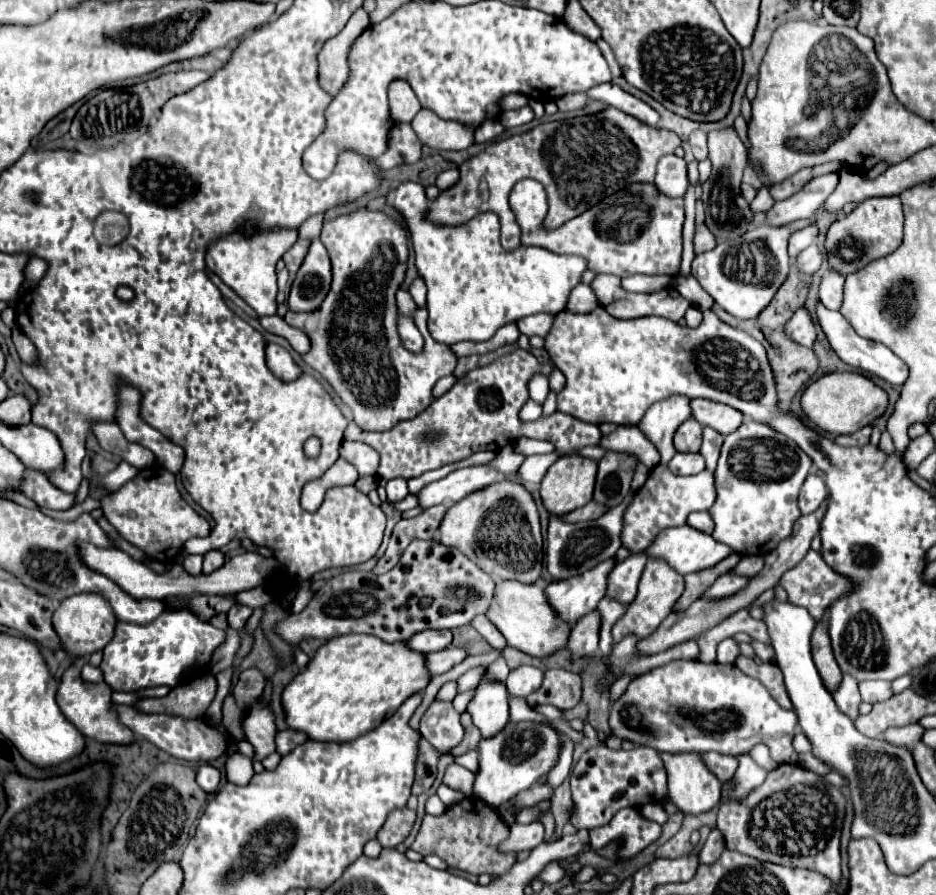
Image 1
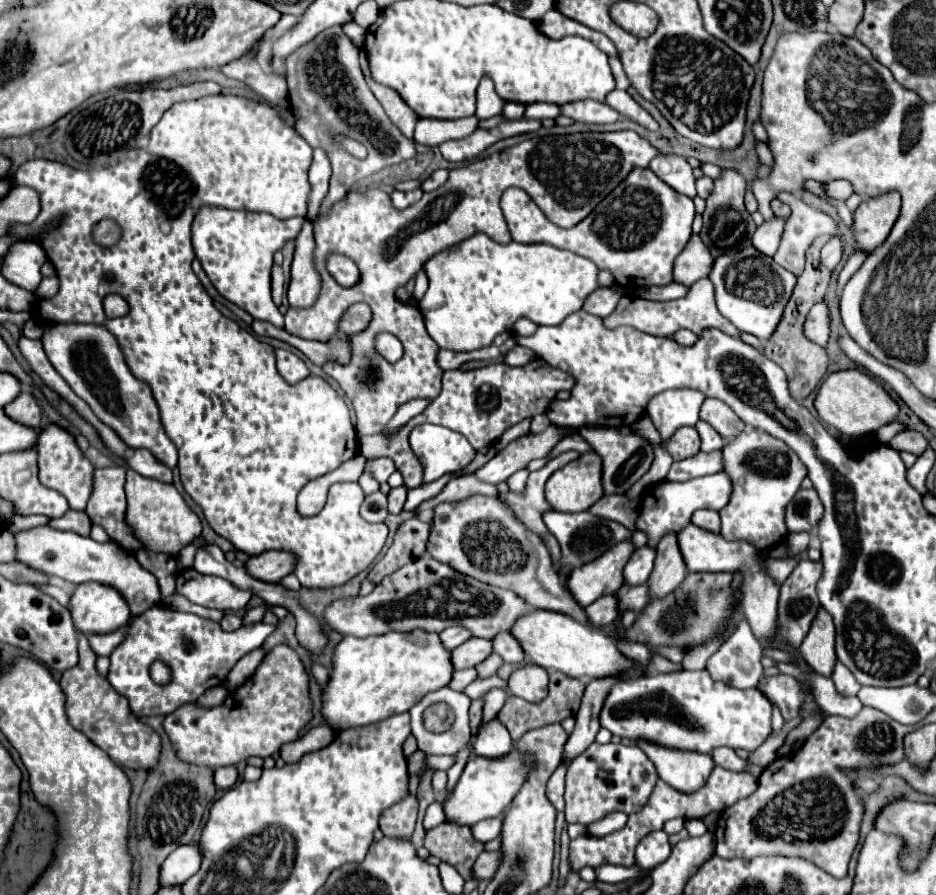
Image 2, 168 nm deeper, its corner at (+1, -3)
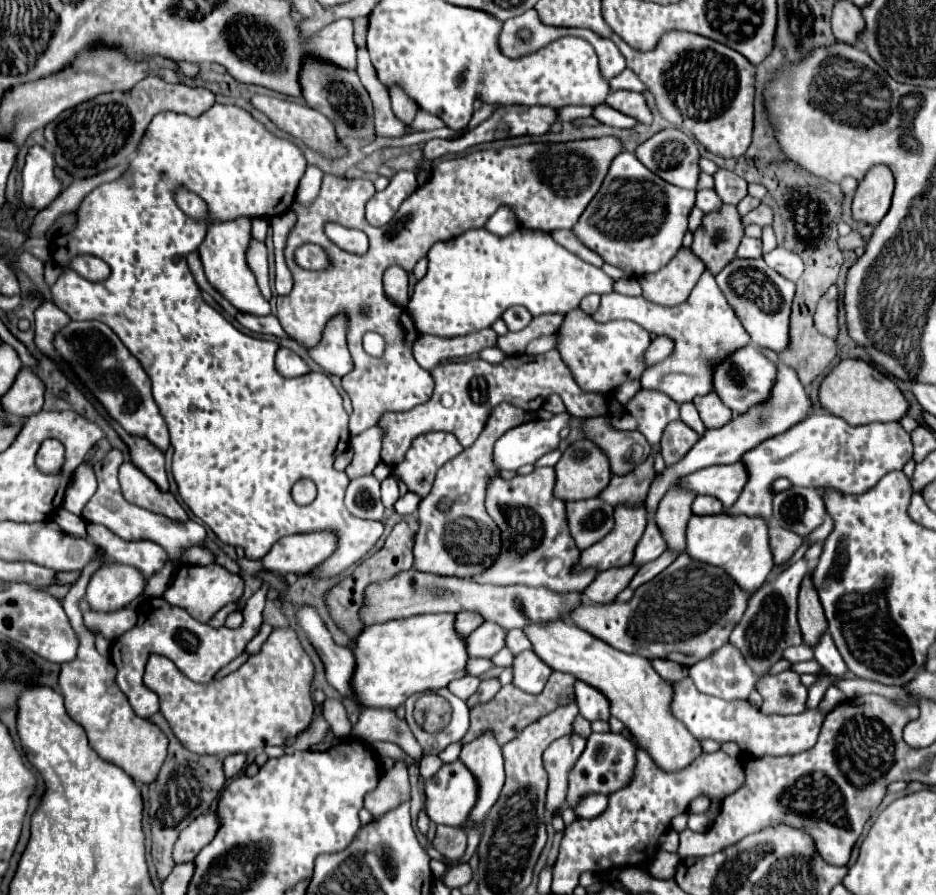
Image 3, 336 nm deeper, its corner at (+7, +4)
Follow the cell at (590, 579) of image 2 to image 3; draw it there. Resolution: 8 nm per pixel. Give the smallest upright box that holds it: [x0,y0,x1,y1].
[574,505,646,573]

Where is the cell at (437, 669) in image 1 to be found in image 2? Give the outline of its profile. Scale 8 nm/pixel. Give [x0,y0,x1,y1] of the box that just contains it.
[452,638,492,670]

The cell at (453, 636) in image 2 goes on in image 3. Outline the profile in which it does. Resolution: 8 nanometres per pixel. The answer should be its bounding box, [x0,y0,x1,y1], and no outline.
[454,611,484,637]

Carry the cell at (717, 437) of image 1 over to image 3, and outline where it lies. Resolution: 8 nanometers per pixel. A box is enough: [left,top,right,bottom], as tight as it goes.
[680,403,706,435]

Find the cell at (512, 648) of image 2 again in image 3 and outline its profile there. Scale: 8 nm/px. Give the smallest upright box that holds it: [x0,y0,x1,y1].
[506,629,530,655]

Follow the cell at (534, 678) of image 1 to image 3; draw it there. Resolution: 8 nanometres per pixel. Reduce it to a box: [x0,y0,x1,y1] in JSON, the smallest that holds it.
[512,651,552,693]

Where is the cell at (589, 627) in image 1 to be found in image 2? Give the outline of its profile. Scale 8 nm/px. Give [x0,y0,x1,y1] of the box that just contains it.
[586,594,620,630]

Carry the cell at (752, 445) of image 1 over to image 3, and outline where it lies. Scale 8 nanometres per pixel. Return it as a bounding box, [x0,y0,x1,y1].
[726,413,912,521]

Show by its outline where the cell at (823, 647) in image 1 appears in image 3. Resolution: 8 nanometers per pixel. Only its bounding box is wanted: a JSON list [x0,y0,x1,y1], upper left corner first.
[798,575,828,647]

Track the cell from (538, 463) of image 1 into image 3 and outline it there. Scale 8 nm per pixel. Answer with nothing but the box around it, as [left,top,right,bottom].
[472,467,596,593]

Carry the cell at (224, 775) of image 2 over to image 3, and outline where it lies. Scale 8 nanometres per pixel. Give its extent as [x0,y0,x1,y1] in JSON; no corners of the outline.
[224,755,246,779]

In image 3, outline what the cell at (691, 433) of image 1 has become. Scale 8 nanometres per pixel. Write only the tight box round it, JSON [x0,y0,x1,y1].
[660,419,698,465]

